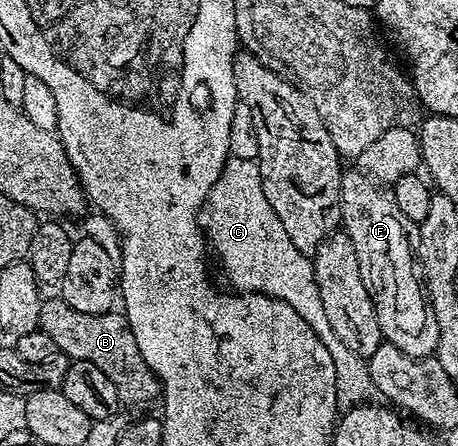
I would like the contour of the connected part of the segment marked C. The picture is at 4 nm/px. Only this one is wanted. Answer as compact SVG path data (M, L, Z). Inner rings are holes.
M229 157L224 162L218 181L214 181L214 189L210 189L206 212L206 239L211 250L220 254L220 263L240 293L253 295L269 295L275 299L286 301L314 333L330 349L330 357L334 357L334 377L336 378L336 402L341 408L359 407L371 395L377 394L374 381L370 377L365 356L354 353L342 341L338 341L338 333L330 325L326 317L326 308L322 306L322 293L318 289L316 268L309 256L303 255L290 241L289 234L278 221L278 213L274 213L274 205L266 201L266 193L262 193L262 173L259 162L255 159Z

